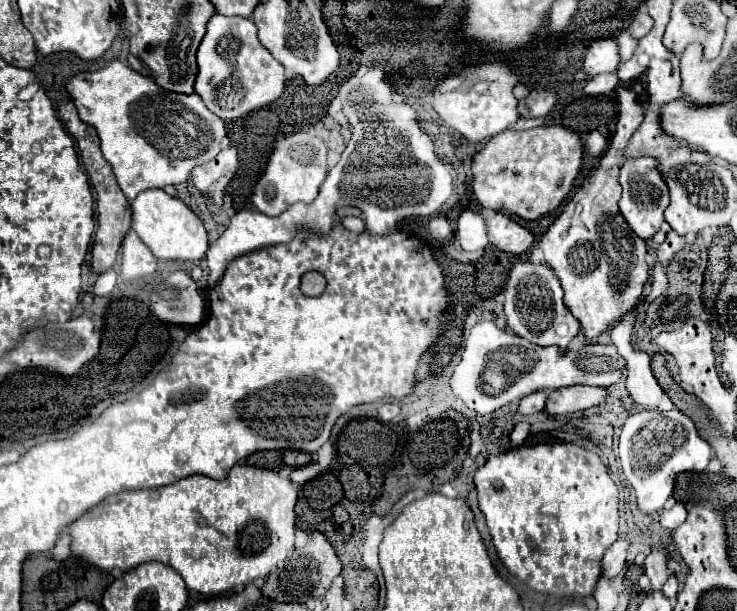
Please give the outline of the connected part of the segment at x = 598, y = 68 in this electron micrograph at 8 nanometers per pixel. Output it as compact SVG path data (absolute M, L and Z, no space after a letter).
M602 38L590 44L588 54L584 58L584 72L590 76L598 76L604 72L616 72L620 64L618 44L612 38Z

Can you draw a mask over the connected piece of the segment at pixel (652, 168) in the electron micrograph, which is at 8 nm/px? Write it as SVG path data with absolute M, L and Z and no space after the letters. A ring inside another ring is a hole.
M636 158L628 160L620 168L620 186L622 186L622 200L620 200L620 214L628 222L628 226L644 240L652 238L660 226L664 224L664 210L668 208L670 196L668 186L664 184L654 158Z

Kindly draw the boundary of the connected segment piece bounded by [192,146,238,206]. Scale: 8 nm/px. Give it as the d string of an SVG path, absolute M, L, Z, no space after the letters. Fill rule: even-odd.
M228 146L228 148L220 150L220 154L214 160L210 160L208 164L196 166L192 170L192 182L202 194L212 196L216 206L222 206L224 190L230 184L236 168L238 168L236 148Z

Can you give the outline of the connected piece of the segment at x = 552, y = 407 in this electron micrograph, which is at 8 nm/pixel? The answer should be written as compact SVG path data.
M572 386L558 388L548 394L546 412L548 414L568 414L598 406L606 400L608 390L602 386Z

